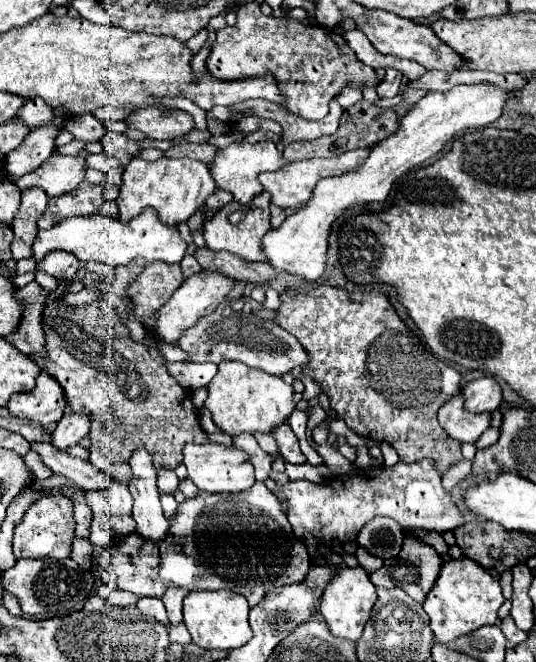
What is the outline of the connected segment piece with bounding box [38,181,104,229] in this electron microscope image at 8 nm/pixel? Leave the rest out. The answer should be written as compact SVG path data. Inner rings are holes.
M82 181L72 193L48 199L46 213L40 217L38 227L50 229L52 225L72 215L92 215L102 207L102 203L104 203L104 185Z

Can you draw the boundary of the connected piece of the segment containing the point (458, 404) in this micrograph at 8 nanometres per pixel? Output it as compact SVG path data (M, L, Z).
M458 393L440 407L440 425L452 439L460 443L476 443L478 437L490 427L490 415L470 413L464 409L464 401L460 401Z

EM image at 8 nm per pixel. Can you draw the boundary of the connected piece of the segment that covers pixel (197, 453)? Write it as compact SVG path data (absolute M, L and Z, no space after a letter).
M188 443L184 447L184 465L188 469L188 477L196 483L200 491L208 493L240 493L244 489L250 489L254 479L254 467L250 463L250 457L236 449L234 445L218 445L218 443Z

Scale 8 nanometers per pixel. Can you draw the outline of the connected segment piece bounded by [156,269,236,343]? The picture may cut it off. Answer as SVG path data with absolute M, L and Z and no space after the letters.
M198 271L194 275L190 275L188 279L184 279L184 283L176 289L176 293L170 297L170 301L164 305L164 309L158 311L158 323L156 323L156 333L160 335L160 339L164 343L174 343L184 329L192 327L200 317L210 315L222 301L228 299L230 291L234 289L236 281L230 279L226 273L222 271Z

